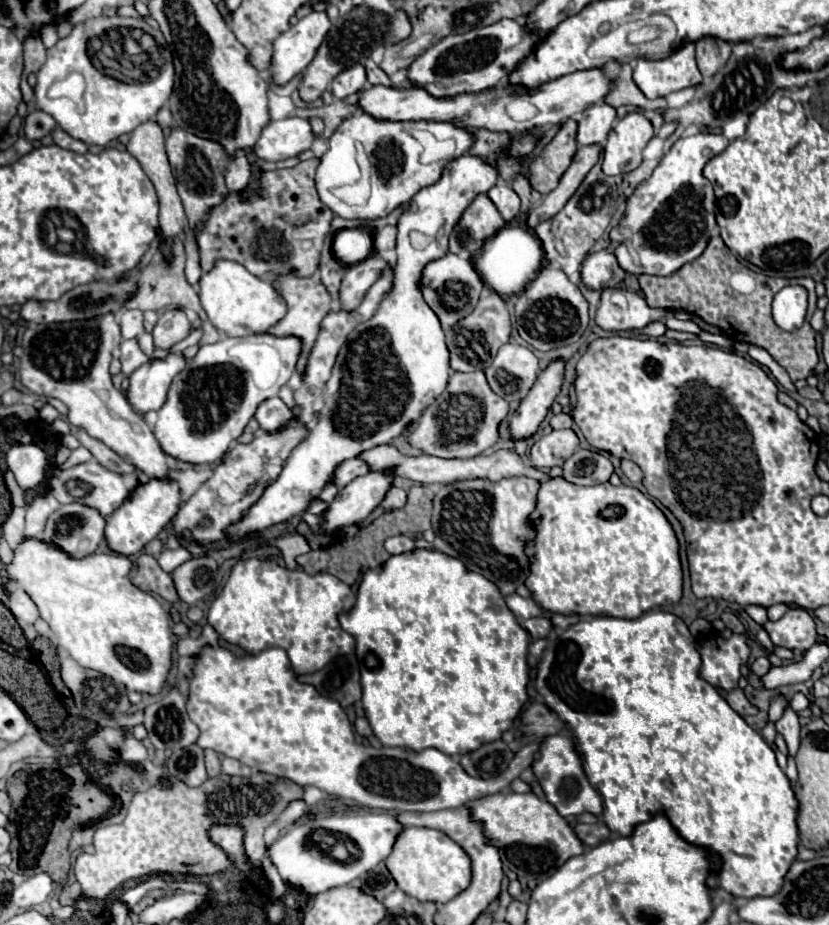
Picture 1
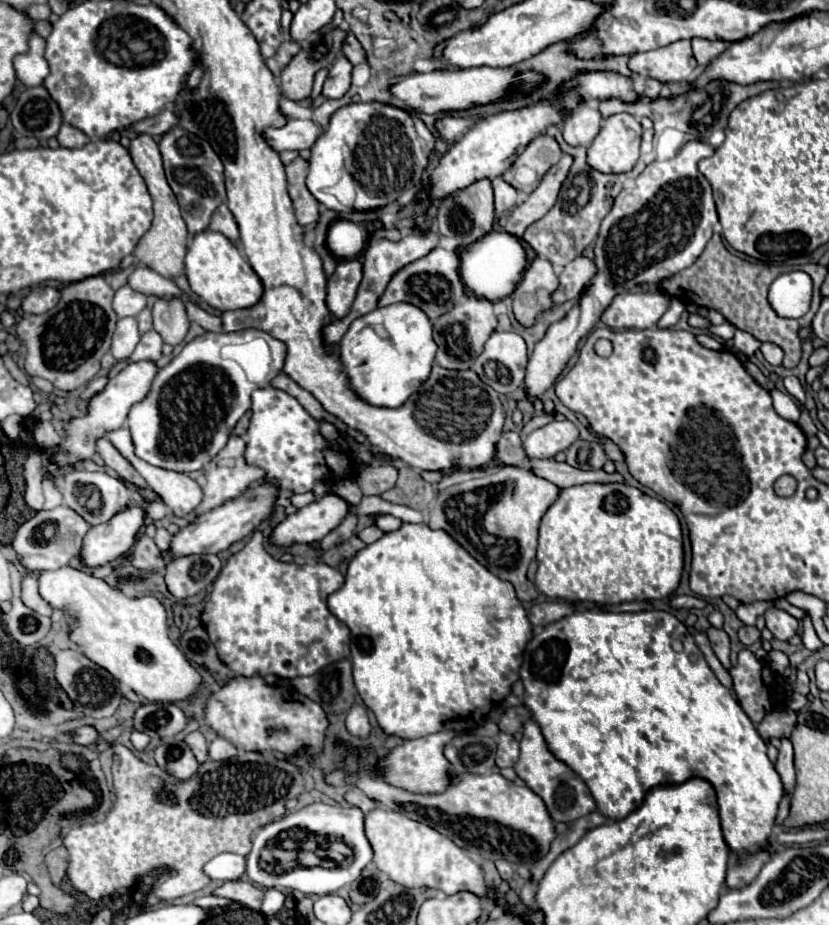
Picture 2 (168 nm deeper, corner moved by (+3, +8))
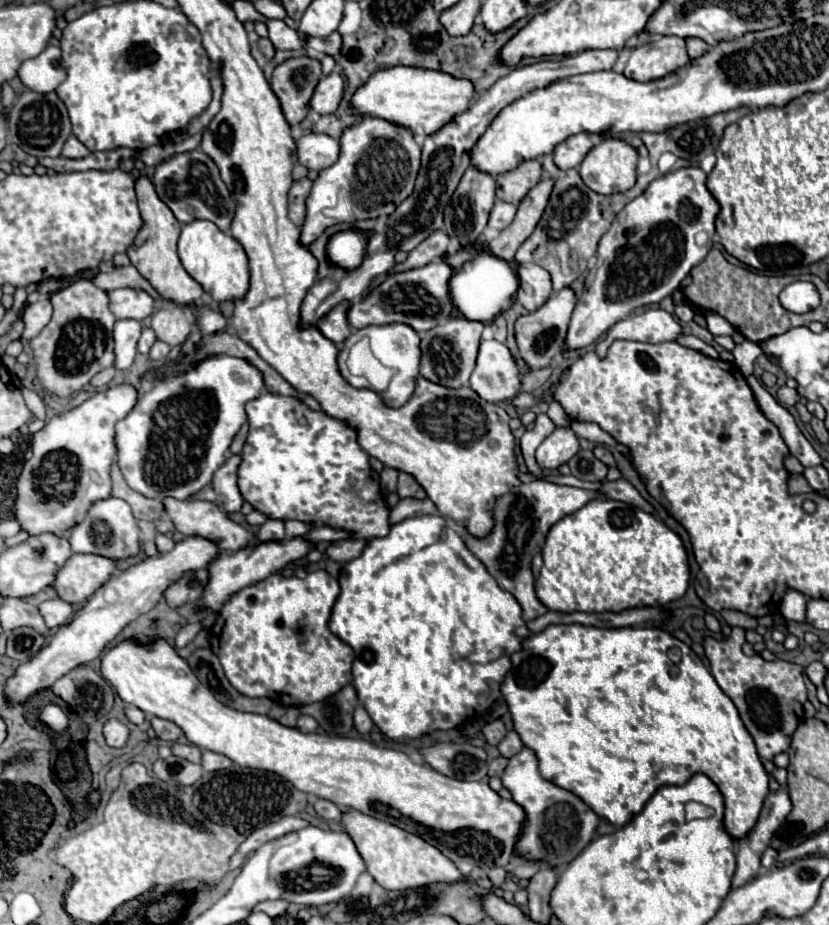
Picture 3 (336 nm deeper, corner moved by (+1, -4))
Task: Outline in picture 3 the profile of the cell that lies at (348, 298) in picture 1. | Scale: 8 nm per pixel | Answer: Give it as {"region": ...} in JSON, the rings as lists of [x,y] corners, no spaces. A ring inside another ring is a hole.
{"region":[[[339,302],[337,306],[333,306],[333,310],[329,310],[329,314],[325,314],[325,318],[317,322],[317,328],[321,330],[321,334],[333,340],[335,344],[343,342],[351,334],[349,320],[347,320],[349,306],[351,302]]]}

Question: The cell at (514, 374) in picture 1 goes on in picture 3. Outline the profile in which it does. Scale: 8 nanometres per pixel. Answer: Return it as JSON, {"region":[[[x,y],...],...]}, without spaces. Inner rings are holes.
{"region":[[[487,340],[479,346],[477,366],[469,382],[483,400],[499,404],[503,400],[513,400],[519,394],[521,372],[505,344]]]}

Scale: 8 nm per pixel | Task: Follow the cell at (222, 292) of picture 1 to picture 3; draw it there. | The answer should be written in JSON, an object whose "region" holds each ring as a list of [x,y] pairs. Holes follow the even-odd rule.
{"region":[[[195,220],[191,224],[183,224],[179,236],[179,258],[187,274],[197,280],[213,300],[235,302],[237,298],[245,298],[245,290],[249,290],[247,254],[235,238],[223,234],[213,222]]]}

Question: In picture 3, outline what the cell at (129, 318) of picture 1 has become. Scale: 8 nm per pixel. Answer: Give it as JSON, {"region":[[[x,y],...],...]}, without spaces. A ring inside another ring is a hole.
{"region":[[[111,290],[109,310],[117,320],[145,320],[153,312],[155,300],[147,292],[137,290]]]}

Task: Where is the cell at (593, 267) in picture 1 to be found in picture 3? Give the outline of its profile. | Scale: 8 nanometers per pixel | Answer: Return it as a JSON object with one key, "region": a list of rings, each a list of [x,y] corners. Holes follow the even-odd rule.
{"region":[[[565,286],[565,290],[559,290],[557,294],[551,294],[551,298],[535,312],[521,316],[515,322],[515,338],[517,338],[517,346],[521,350],[523,360],[531,366],[531,370],[541,370],[547,368],[551,364],[551,360],[561,352],[563,342],[565,342],[565,334],[567,334],[567,326],[569,326],[569,318],[571,312],[577,304],[577,296],[573,292],[573,288]]]}

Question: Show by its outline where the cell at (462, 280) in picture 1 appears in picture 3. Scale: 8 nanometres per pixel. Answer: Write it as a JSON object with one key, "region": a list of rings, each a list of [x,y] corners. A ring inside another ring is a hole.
{"region":[[[431,262],[423,268],[399,272],[387,276],[383,284],[379,284],[367,298],[353,304],[349,310],[349,324],[355,328],[365,328],[369,324],[393,324],[403,322],[409,324],[417,332],[431,330],[439,322],[447,320],[453,312],[449,298],[449,278],[453,270],[447,262]]]}

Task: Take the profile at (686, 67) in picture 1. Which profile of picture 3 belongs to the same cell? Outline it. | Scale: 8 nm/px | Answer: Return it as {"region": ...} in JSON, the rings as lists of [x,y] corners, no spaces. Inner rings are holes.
{"region":[[[659,36],[631,52],[623,74],[637,82],[649,82],[653,78],[665,78],[665,74],[673,74],[673,70],[685,64],[689,64],[685,40],[677,36]]]}

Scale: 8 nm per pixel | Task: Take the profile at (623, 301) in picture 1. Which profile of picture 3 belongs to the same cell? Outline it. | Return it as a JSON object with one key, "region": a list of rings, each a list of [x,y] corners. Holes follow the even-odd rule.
{"region":[[[649,308],[641,314],[631,314],[629,318],[617,322],[607,332],[607,344],[613,340],[637,340],[637,342],[667,342],[681,334],[677,319],[661,310]]]}

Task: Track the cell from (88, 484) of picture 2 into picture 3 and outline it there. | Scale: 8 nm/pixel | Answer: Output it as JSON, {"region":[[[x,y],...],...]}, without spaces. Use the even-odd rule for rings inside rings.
{"region":[[[103,498],[101,502],[93,502],[89,506],[85,518],[73,526],[71,536],[69,536],[73,552],[91,552],[91,554],[101,554],[107,558],[127,558],[139,552],[139,528],[133,512],[129,510],[129,504],[121,498]]]}

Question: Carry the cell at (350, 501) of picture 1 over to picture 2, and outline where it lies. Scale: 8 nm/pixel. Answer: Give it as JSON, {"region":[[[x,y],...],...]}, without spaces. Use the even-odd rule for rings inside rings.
{"region":[[[327,494],[319,502],[311,502],[305,508],[299,508],[295,514],[289,514],[281,524],[277,524],[269,542],[281,548],[293,544],[313,544],[325,538],[339,522],[347,516],[347,502],[335,494]]]}

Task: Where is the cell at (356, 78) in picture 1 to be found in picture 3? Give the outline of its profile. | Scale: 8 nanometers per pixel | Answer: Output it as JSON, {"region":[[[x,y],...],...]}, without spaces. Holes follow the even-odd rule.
{"region":[[[339,72],[323,76],[311,98],[311,108],[319,114],[333,114],[333,110],[337,110],[337,106],[343,100],[343,90],[345,90],[345,78]]]}

